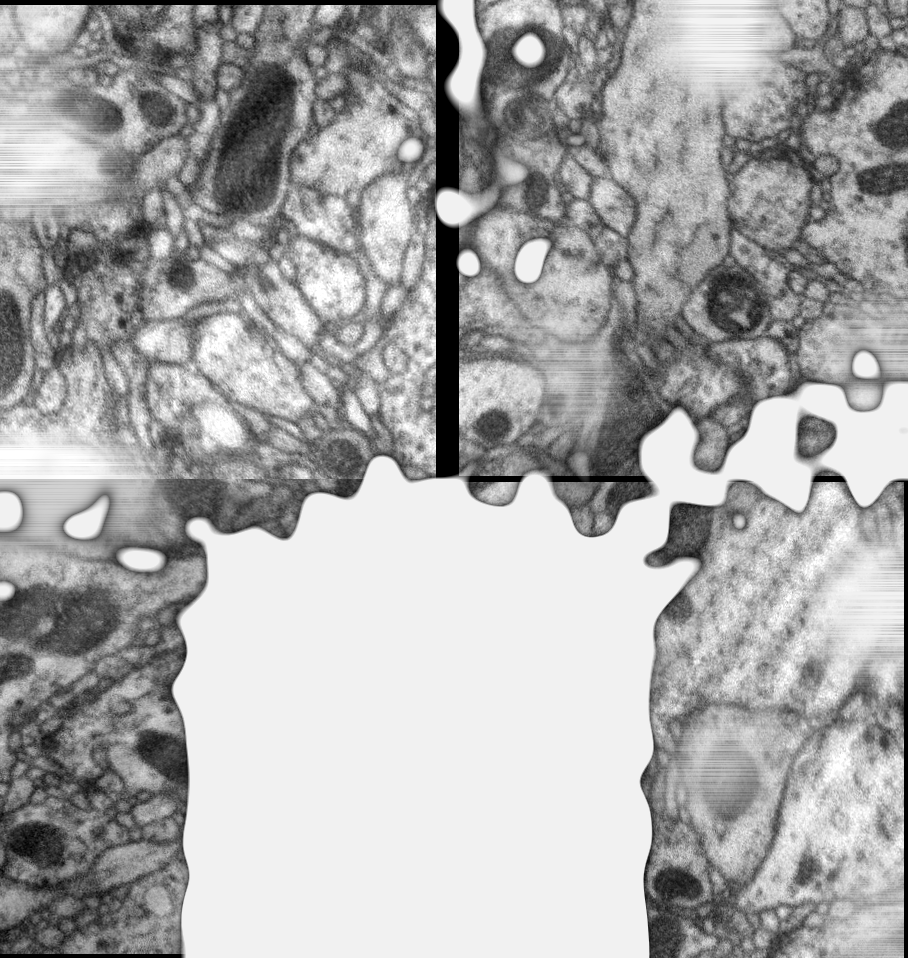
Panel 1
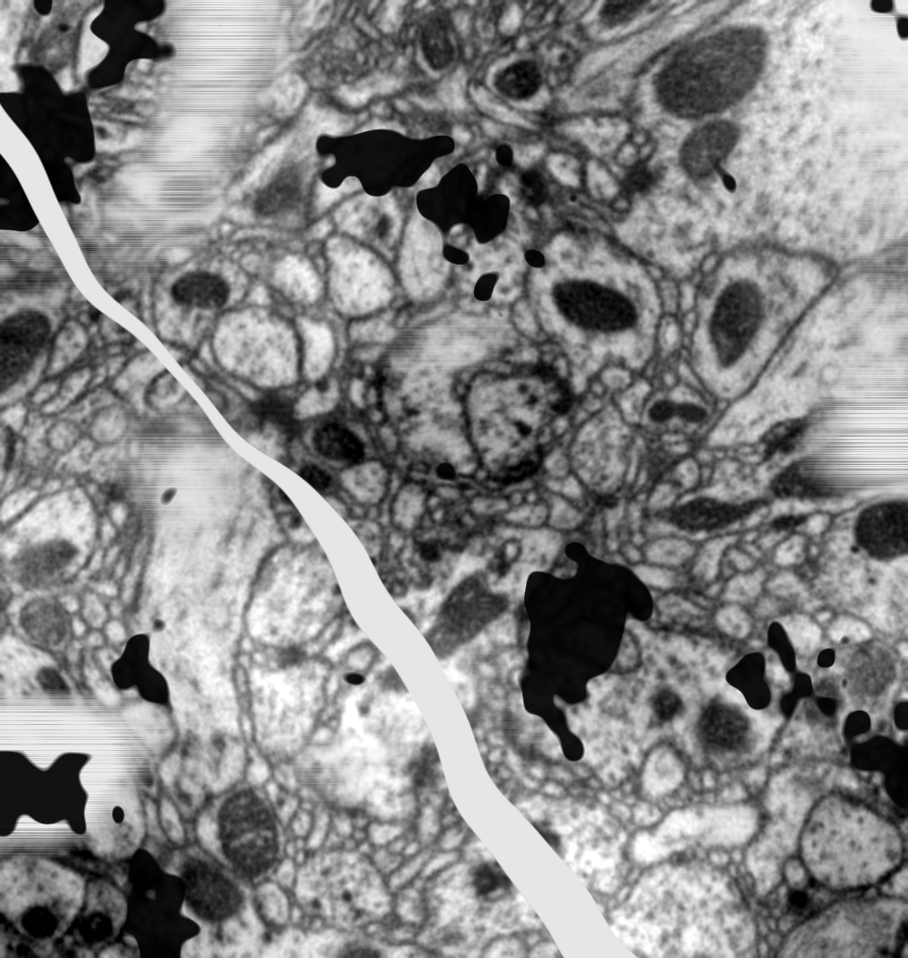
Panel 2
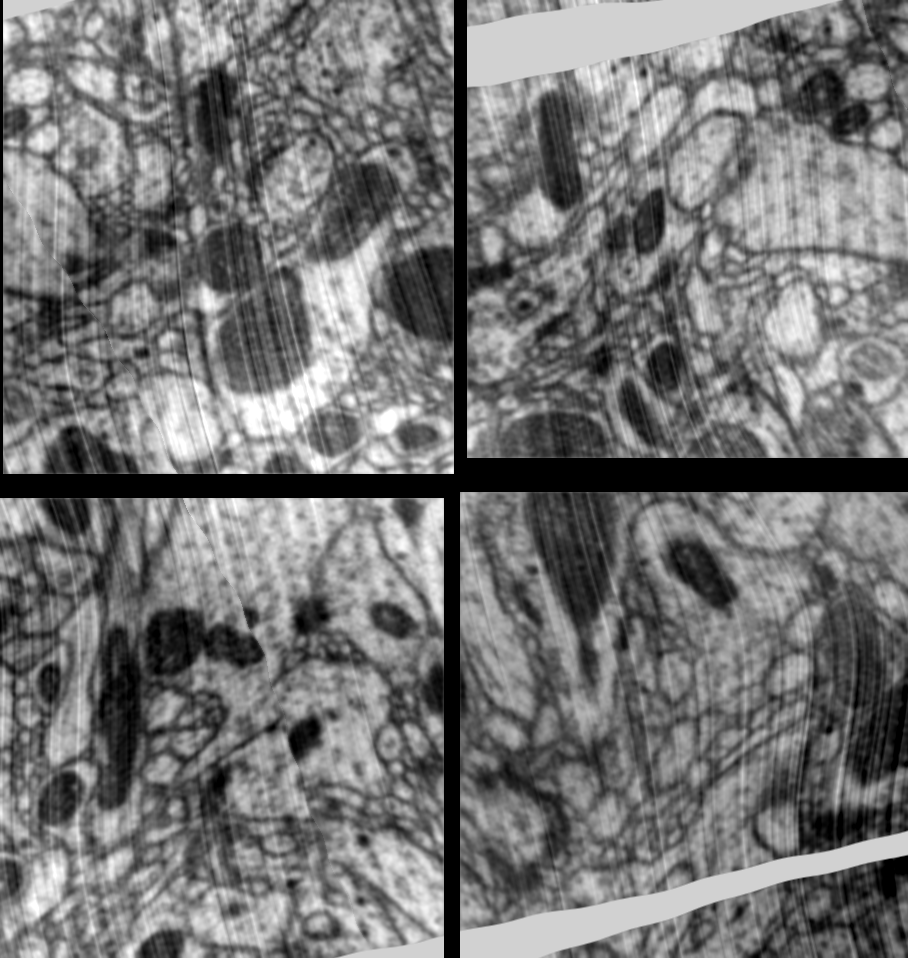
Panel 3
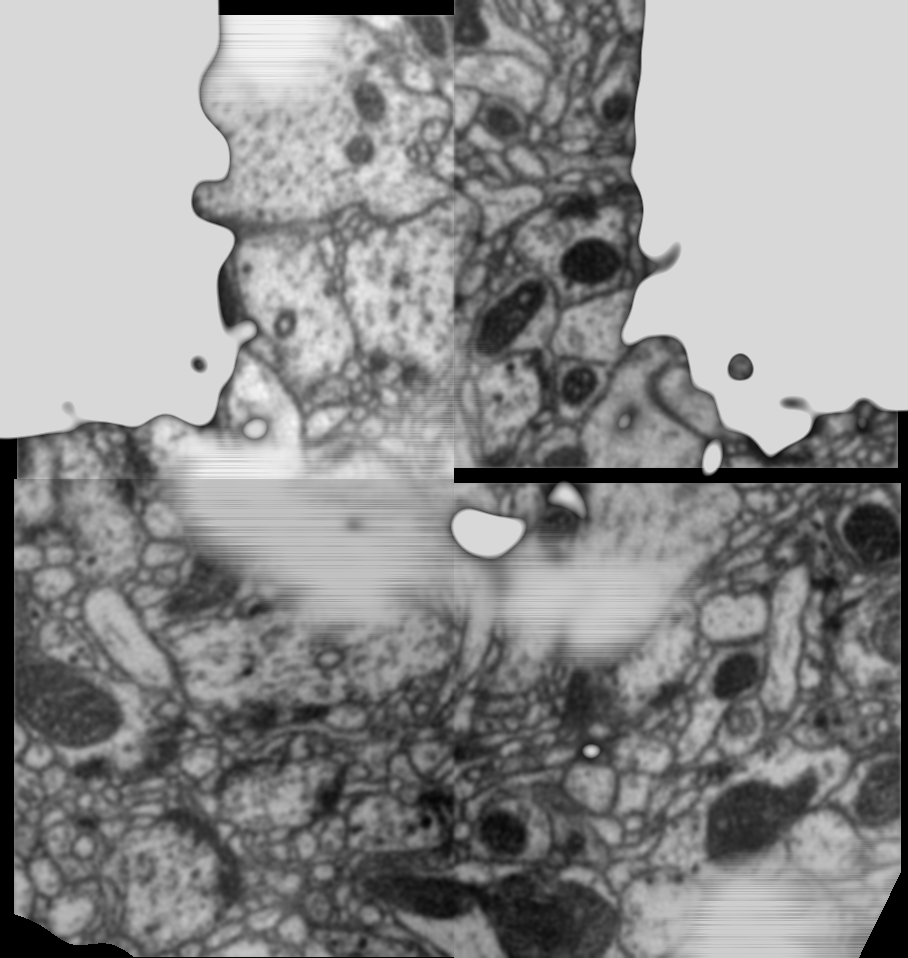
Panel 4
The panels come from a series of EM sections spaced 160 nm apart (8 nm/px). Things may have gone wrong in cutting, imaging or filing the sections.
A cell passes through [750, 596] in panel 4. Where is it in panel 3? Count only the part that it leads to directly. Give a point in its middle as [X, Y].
[793, 322]

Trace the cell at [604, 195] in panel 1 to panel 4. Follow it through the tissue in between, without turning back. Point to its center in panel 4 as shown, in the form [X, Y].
[592, 788]

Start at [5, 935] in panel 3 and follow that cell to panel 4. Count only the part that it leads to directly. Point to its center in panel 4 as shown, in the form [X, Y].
[575, 123]

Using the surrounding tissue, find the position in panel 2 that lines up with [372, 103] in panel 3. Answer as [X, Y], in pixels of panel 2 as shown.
[472, 930]

